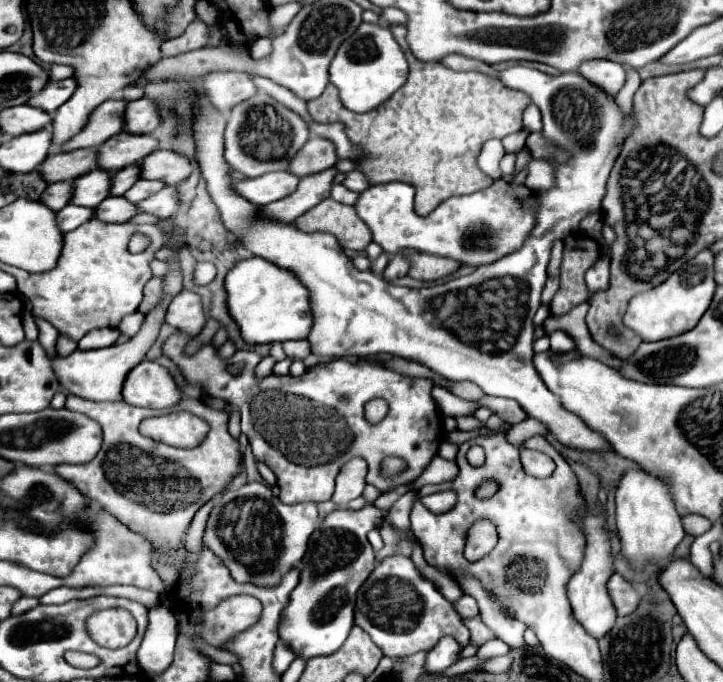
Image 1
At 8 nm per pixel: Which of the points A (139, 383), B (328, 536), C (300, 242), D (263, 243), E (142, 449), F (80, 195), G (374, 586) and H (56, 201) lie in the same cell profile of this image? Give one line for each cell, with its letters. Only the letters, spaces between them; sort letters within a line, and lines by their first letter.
A
B
C D
E
F
G
H

